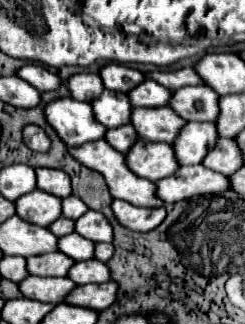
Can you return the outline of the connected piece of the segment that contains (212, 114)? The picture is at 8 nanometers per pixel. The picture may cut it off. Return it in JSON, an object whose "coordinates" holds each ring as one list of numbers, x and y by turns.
{"coordinates":[[189,86,175,90,173,104,169,106,189,122,217,122,219,118,219,94,209,86]]}

